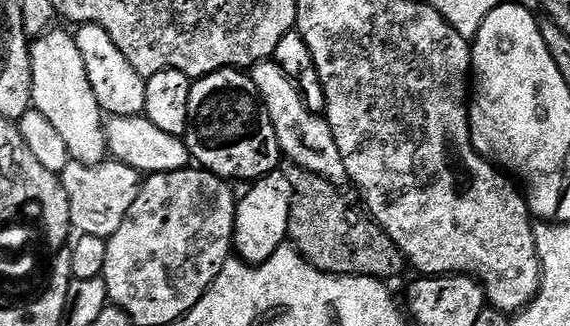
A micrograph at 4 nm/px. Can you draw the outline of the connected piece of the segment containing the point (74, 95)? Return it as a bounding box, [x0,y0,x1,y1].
[30,29,108,165]

